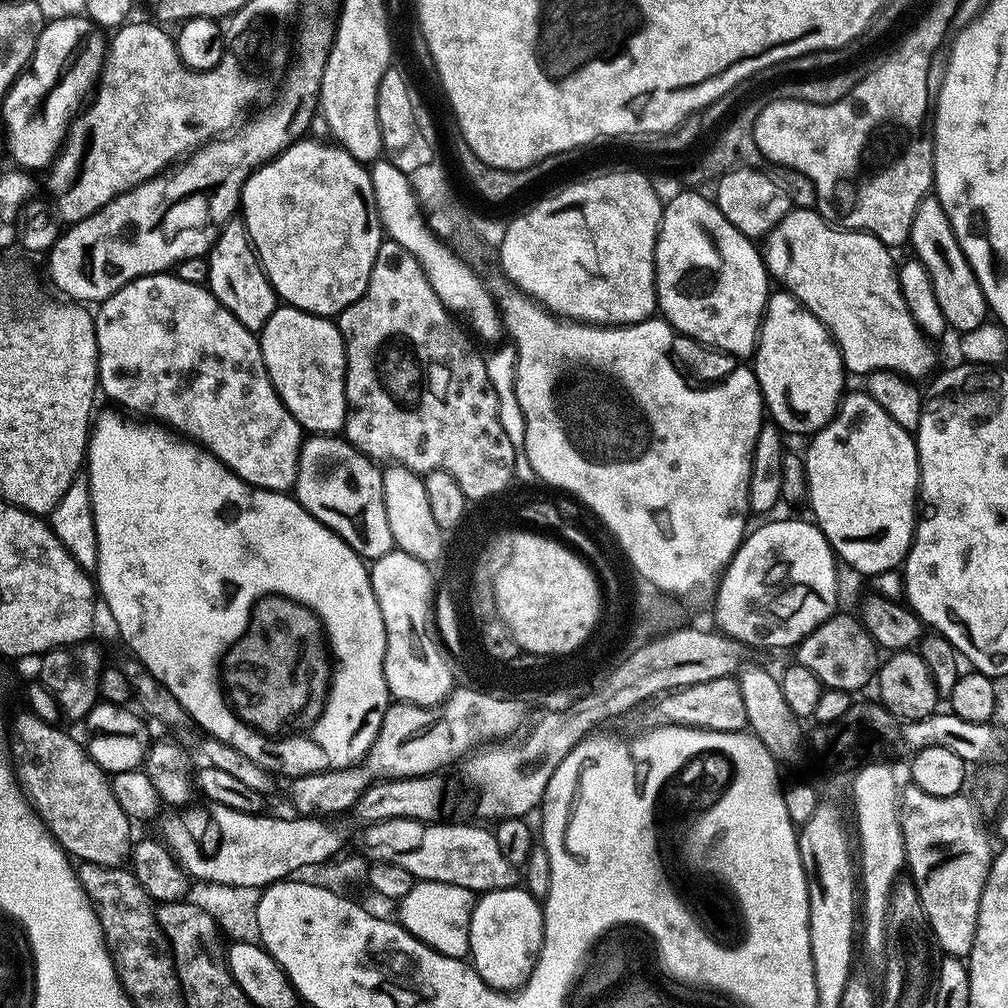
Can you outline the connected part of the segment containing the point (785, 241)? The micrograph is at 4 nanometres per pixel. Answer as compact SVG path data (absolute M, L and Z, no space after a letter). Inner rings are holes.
M812 206L789 210L782 222L768 233L766 243L768 245L763 245L762 255L769 273L775 279L777 276L784 283L781 285L826 325L832 339L840 347L840 356L849 373L896 372L900 376L917 378L931 377L937 371L936 348L932 345L935 343L925 335L918 322L914 322L906 306L906 298L902 298L898 264L892 261L888 253L891 252L889 245L869 232L829 224Z

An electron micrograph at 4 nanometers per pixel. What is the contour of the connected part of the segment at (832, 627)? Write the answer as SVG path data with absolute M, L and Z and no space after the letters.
M838 612L822 626L807 633L795 647L795 663L805 666L820 680L825 688L857 693L877 673L880 657L878 646L857 617Z

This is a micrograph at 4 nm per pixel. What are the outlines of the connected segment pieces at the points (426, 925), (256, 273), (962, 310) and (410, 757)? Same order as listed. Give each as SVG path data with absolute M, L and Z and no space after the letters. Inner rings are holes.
M421 880L413 883L410 894L406 894L398 901L398 908L400 908L398 920L410 935L418 938L426 946L447 956L464 958L469 955L470 918L473 903L474 893L462 886Z
M233 218L219 225L216 241L212 244L206 256L208 262L208 291L246 326L246 330L260 333L266 326L270 314L278 307L278 297L270 286L266 274L262 270L256 251L248 237L248 231L243 219Z
M935 195L925 196L914 214L910 248L916 251L913 252L915 259L926 266L934 282L934 295L938 298L938 306L942 306L942 314L953 333L969 332L989 319L990 309L982 294L982 286L970 262L965 258L962 246L958 246L958 238L950 226L950 218L946 218L946 210L942 210L942 202L938 202Z
M476 686L457 687L441 704L432 708L423 708L417 704L389 703L384 721L378 732L374 746L368 751L362 766L343 768L334 772L315 772L310 776L291 777L288 788L288 800L292 803L296 816L314 816L317 818L336 818L339 812L347 813L356 805L356 800L371 784L381 777L399 778L401 776L427 776L439 773L443 764L467 755L475 746L485 740L511 735L512 731L524 720L524 708L516 700L507 700L496 692L486 693Z

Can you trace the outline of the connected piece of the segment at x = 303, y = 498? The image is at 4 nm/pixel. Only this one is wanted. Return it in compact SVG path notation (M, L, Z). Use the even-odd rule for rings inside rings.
M312 434L300 446L294 495L316 523L324 524L361 558L371 562L394 548L382 494L383 477L377 461L363 456L343 435Z

